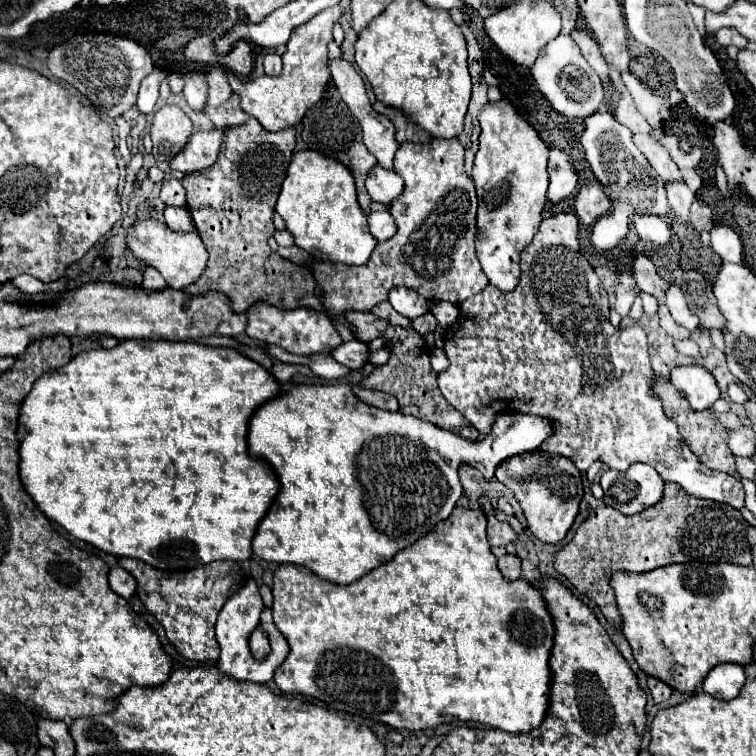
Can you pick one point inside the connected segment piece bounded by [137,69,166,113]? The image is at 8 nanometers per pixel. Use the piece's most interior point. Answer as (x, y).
(149, 93)

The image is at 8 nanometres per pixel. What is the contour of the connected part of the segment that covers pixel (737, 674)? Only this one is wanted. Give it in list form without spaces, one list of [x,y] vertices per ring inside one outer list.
[[[721,663],[709,671],[703,689],[715,699],[735,699],[745,685],[745,667],[735,663]]]

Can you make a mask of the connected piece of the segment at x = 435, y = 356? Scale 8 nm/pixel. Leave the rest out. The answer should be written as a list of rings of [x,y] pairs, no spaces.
[[[433,349],[433,354],[430,356],[431,367],[435,369],[435,373],[441,373],[445,367],[449,367],[449,359],[443,349]]]

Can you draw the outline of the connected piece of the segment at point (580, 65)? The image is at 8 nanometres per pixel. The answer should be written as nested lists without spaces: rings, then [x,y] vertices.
[[[559,35],[553,39],[545,49],[541,49],[535,65],[531,67],[531,75],[535,79],[535,85],[541,89],[541,93],[549,99],[553,109],[557,109],[561,115],[569,119],[585,119],[591,113],[595,113],[603,101],[603,87],[601,79],[595,73],[595,69],[585,61],[575,41],[567,35]]]

